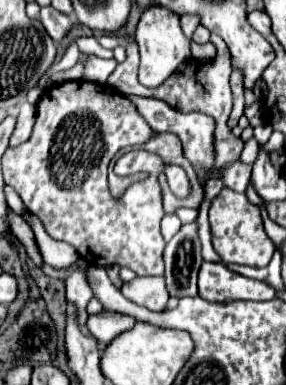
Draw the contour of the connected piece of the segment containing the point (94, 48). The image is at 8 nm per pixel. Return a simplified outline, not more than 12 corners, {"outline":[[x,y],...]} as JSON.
{"outline":[[80,36],[76,44],[80,52],[110,58],[112,50],[100,46],[96,36]]}

